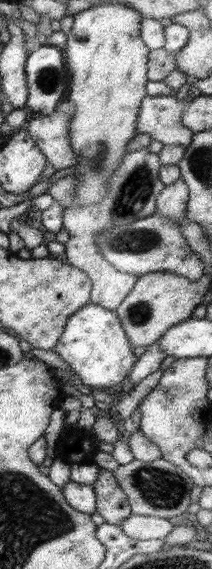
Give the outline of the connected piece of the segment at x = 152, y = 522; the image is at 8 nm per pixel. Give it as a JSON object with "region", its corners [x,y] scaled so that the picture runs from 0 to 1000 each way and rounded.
{"region":[[[608,903],[561,917],[561,930],[608,946],[646,949],[764,949],[816,931],[830,914]]]}

